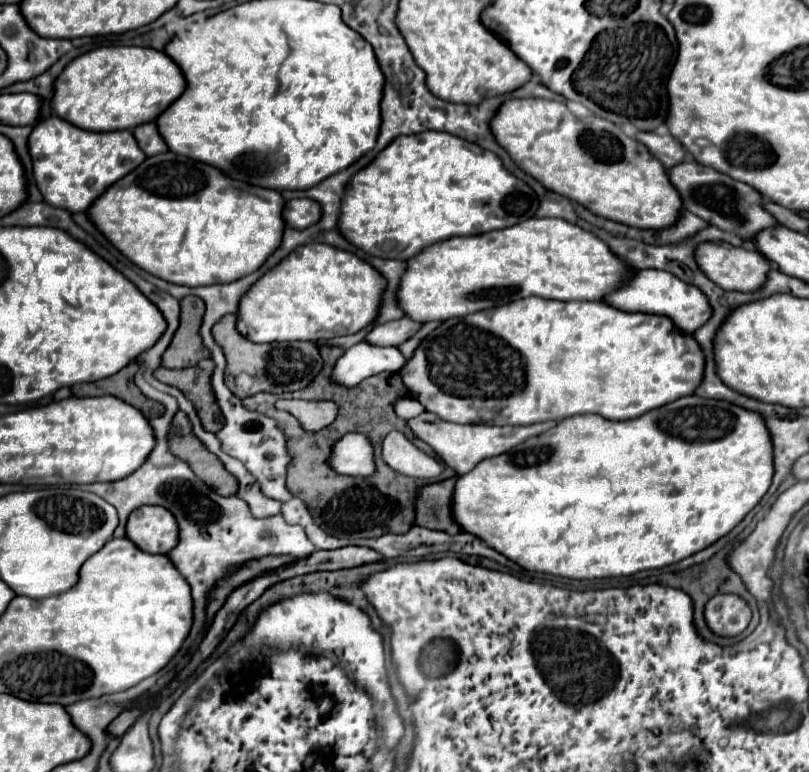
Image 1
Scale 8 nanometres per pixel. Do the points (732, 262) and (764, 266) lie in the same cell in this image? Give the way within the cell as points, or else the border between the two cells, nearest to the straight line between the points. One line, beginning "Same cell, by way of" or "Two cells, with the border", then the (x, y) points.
Same cell, by way of (749, 259)

